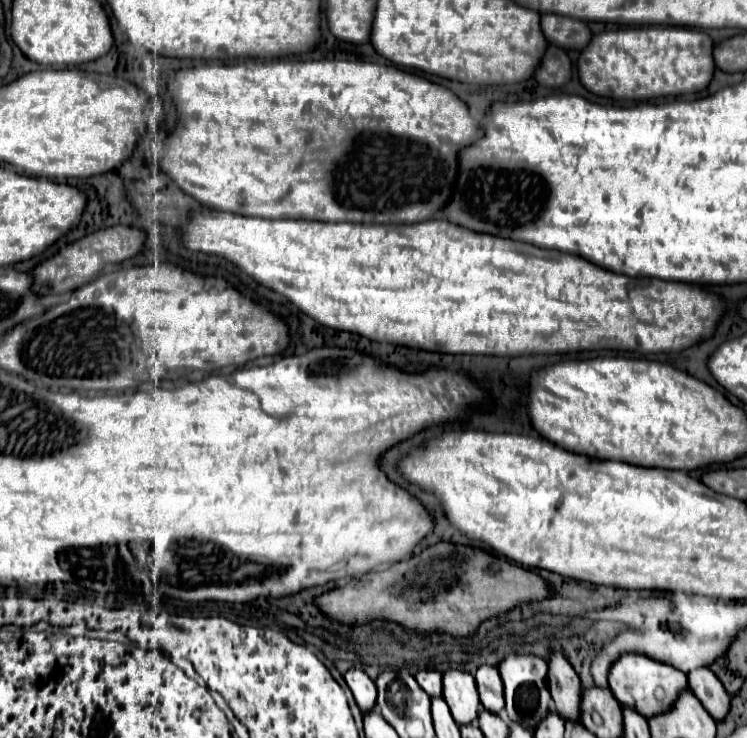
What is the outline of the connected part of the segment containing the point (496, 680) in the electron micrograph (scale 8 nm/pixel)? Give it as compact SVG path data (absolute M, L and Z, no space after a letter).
M480 665L474 679L478 685L482 705L492 713L504 709L504 687L498 669L494 665Z

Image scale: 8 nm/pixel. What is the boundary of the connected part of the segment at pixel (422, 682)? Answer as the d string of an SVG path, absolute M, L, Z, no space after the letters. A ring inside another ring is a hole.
M424 669L424 671L418 671L414 677L416 677L418 685L420 685L430 697L440 697L440 695L442 695L442 673L440 673L440 671Z

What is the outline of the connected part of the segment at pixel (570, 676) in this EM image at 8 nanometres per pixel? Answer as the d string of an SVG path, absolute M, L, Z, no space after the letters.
M560 651L548 653L548 687L556 703L556 711L568 721L576 721L582 685L576 671Z

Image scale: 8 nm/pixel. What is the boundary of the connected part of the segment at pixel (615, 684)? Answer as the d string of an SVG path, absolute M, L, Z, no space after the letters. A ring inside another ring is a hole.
M622 653L612 665L610 665L610 671L608 671L608 685L614 693L614 697L624 703L624 705L630 705L634 707L640 715L644 717L652 717L652 715L658 715L658 713L664 713L672 701L676 699L676 695L688 687L688 679L682 671L674 669L672 665L666 665L666 663L660 663L656 659L650 659L642 653ZM656 689L662 689L664 691L664 699L658 699L656 697Z

